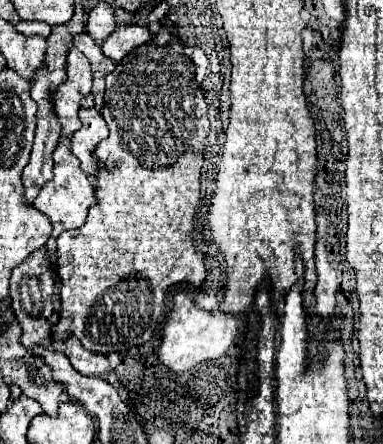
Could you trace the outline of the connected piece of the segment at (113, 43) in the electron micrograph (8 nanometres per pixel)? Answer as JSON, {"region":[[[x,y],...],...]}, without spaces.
{"region":[[[122,26],[120,30],[112,32],[106,38],[106,42],[102,44],[102,52],[110,60],[120,62],[134,48],[138,48],[150,40],[154,40],[154,34],[150,34],[148,28],[144,28],[144,26]]]}

